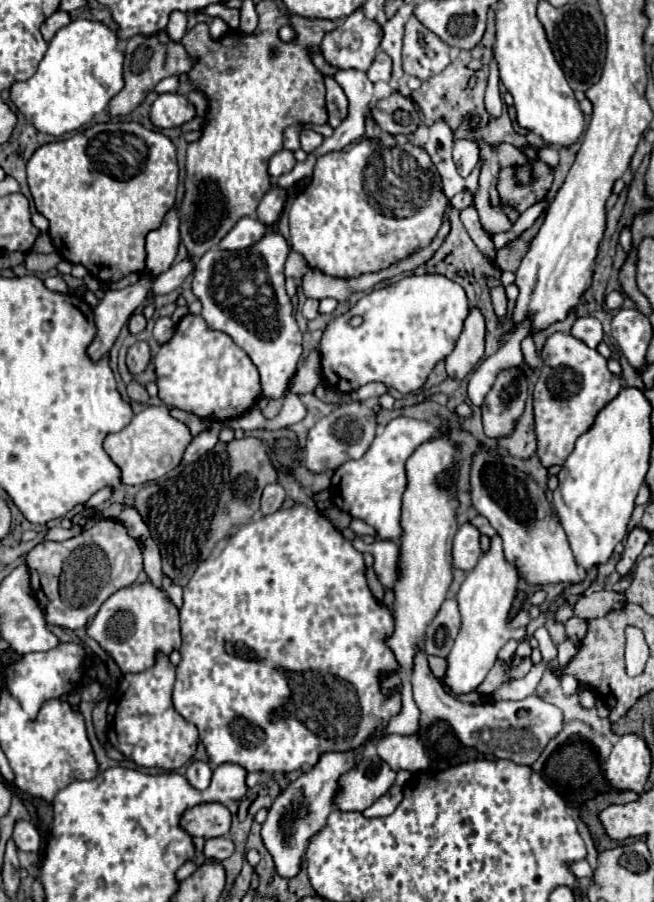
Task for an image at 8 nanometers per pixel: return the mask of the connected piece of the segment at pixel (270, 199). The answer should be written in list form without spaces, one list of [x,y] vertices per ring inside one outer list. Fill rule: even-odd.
[[[271,188],[259,202],[259,208],[257,208],[257,220],[261,220],[263,224],[267,226],[273,226],[279,216],[281,216],[281,210],[285,206],[285,196],[287,192],[281,190],[281,188]]]

